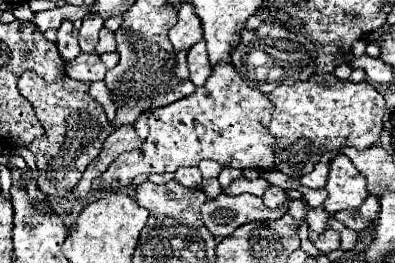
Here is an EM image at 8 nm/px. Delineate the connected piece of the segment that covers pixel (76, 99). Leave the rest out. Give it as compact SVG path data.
M35 71L19 77L19 93L33 105L45 133L31 141L29 151L37 159L37 185L49 199L69 199L87 165L99 155L103 141L113 133L103 107L89 95L89 83L63 75L55 83L43 81Z

